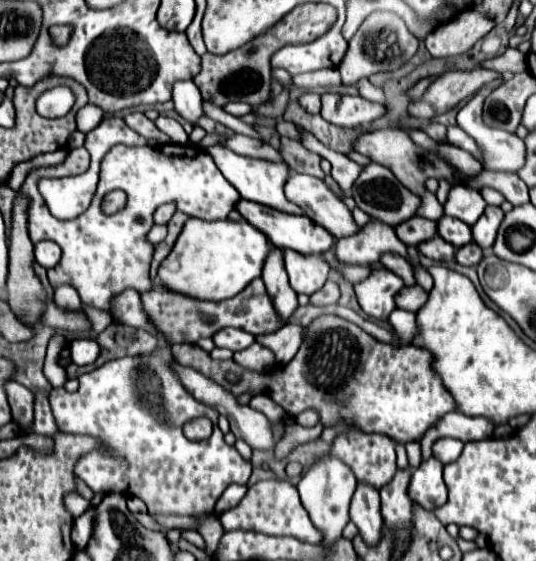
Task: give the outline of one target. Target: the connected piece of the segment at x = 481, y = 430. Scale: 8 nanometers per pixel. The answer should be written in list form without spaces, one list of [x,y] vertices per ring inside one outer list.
[[[451,412],[447,416],[443,416],[423,436],[423,440],[421,440],[423,460],[431,456],[431,446],[441,436],[453,436],[453,438],[459,438],[463,442],[471,442],[471,440],[481,440],[481,438],[493,436],[493,428],[495,428],[495,424],[491,420],[487,420],[487,418],[469,418],[469,416],[461,414],[461,412]]]

